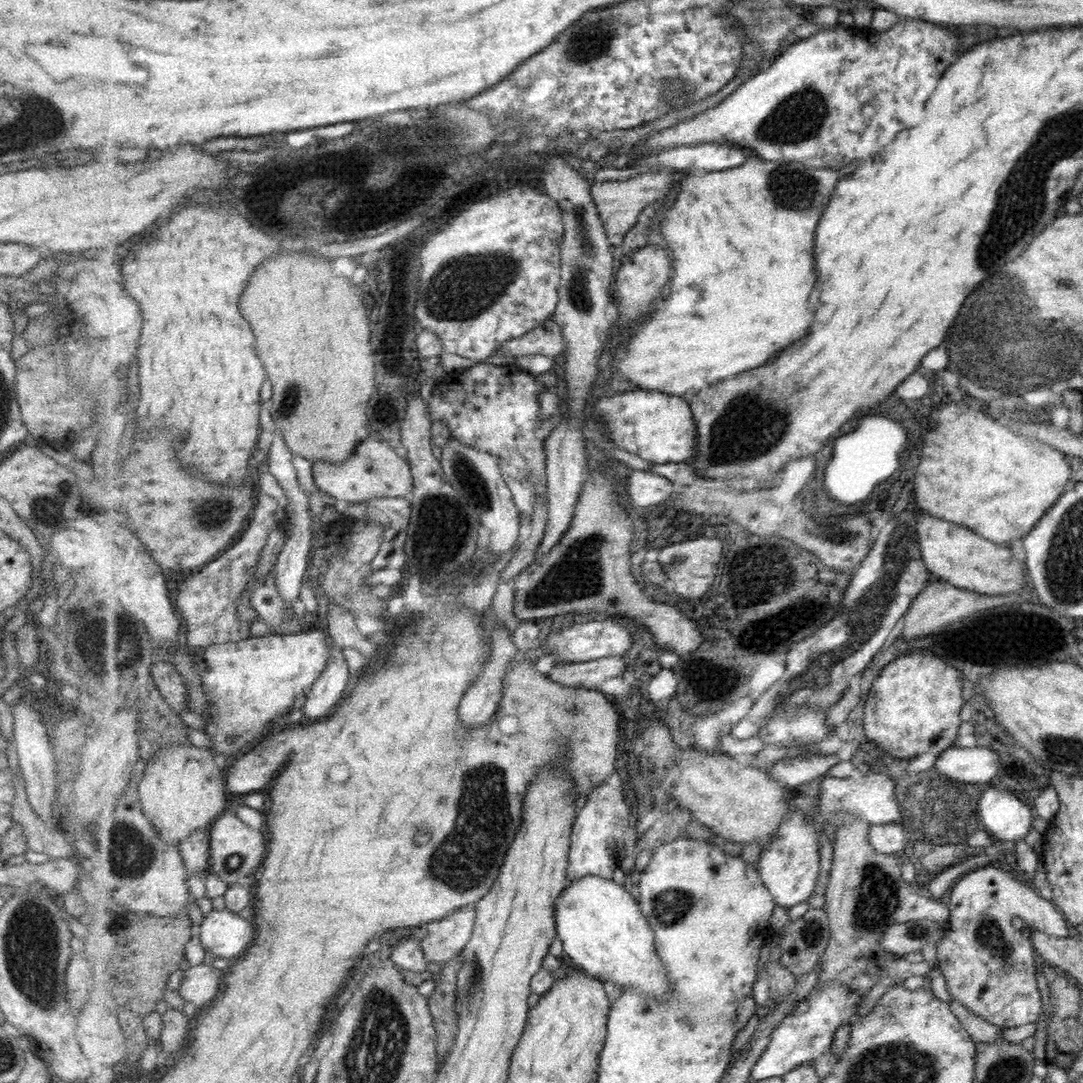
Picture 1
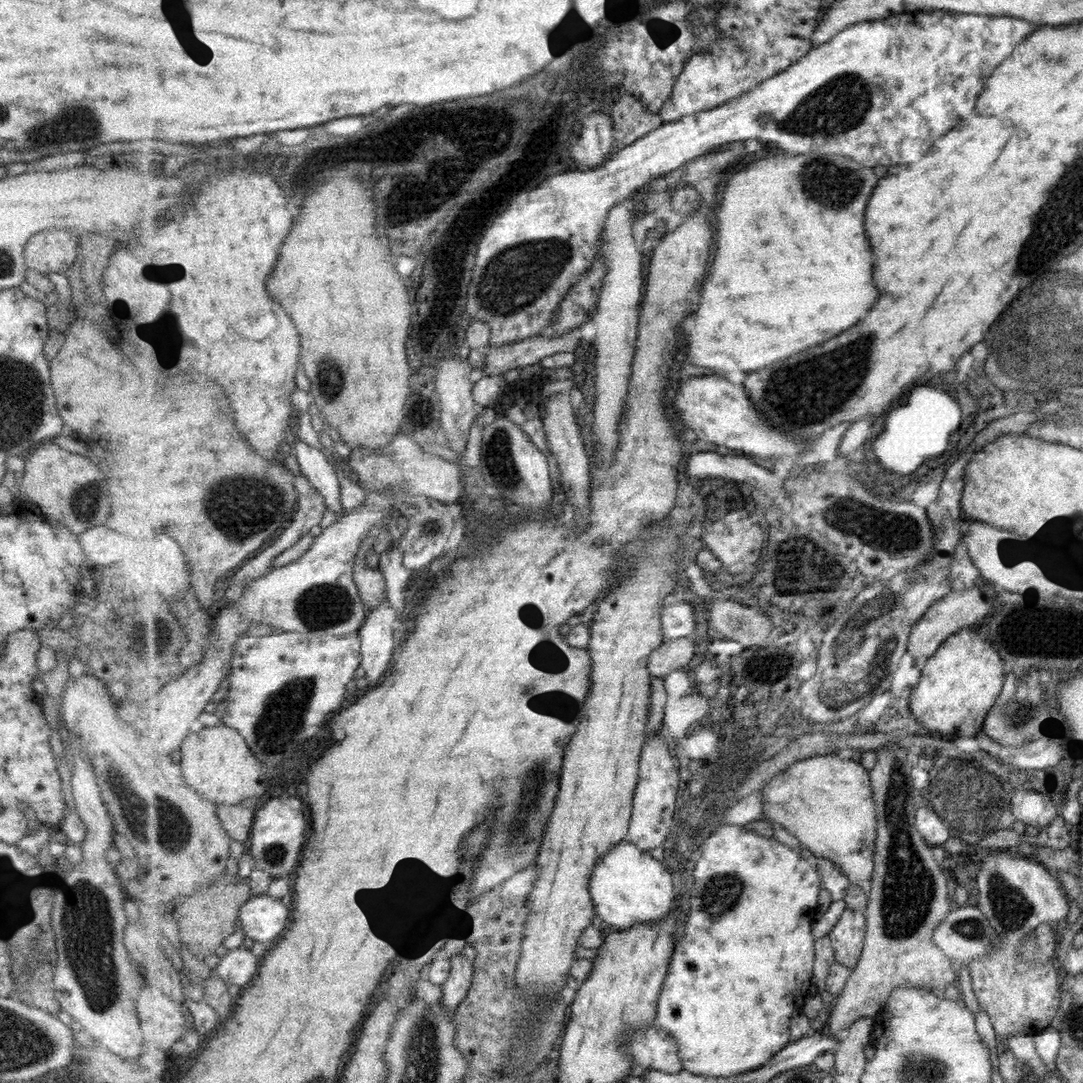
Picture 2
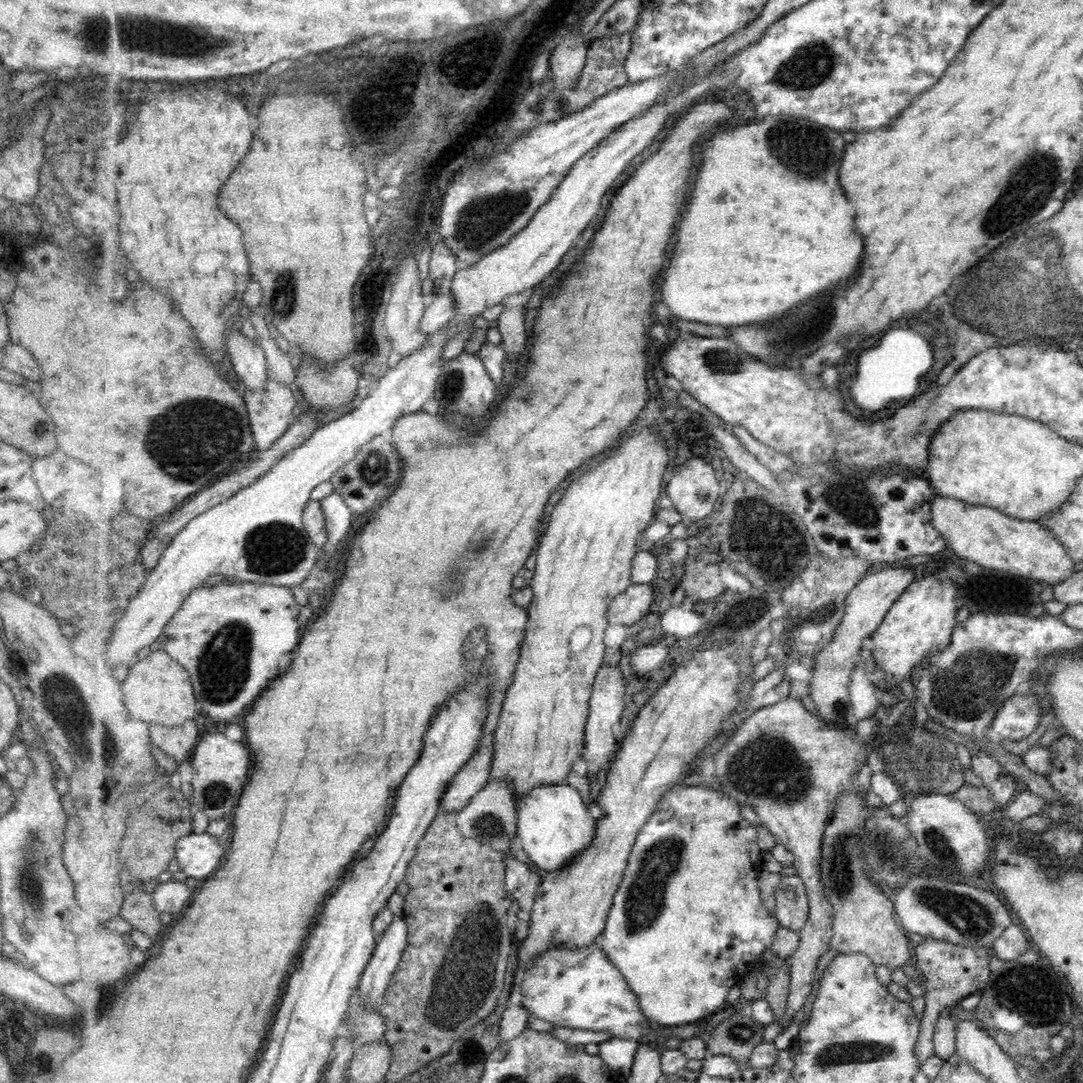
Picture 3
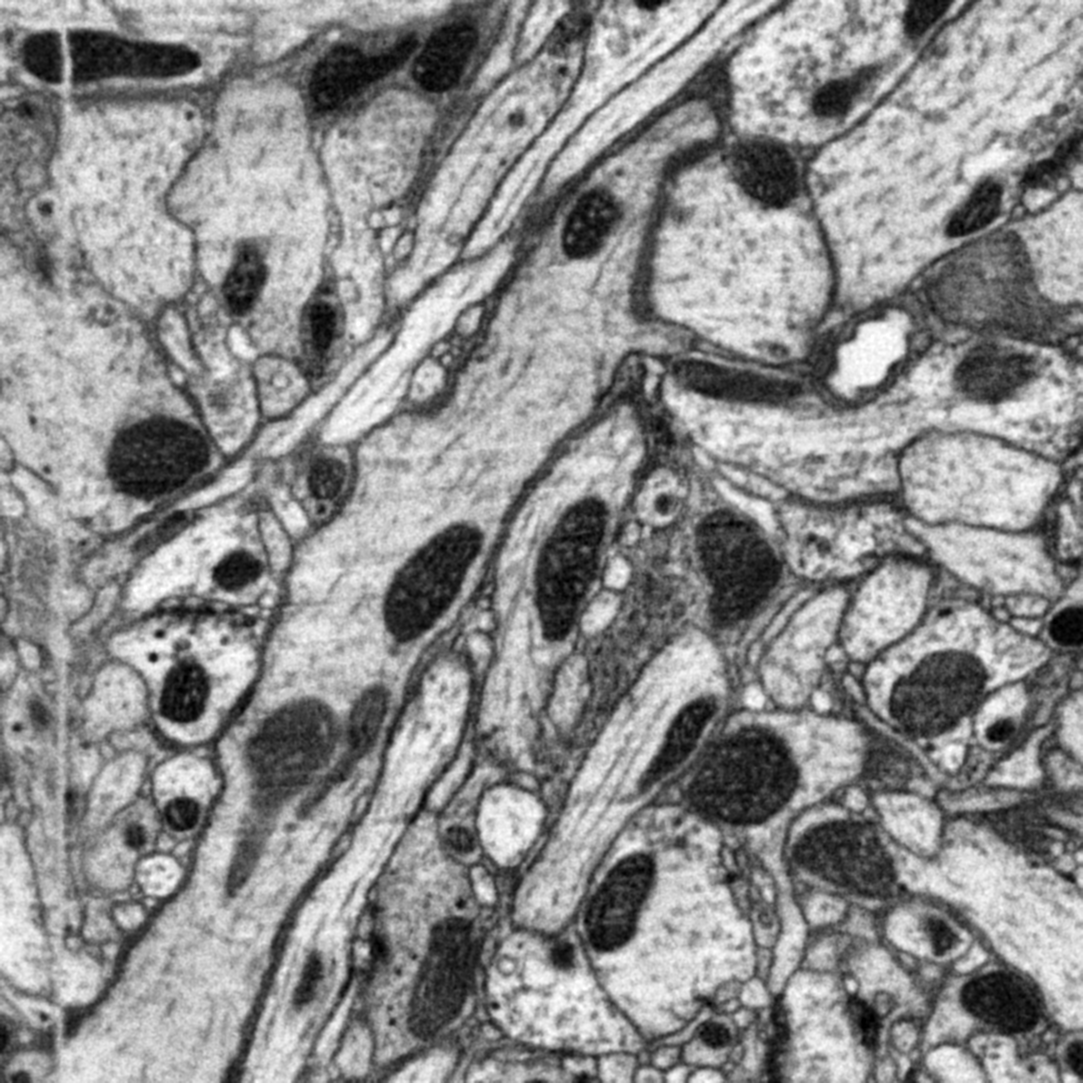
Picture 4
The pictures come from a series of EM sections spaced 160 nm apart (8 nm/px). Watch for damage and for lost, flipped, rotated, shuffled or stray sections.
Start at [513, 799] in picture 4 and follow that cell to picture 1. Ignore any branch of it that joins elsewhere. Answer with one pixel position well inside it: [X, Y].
[602, 930]

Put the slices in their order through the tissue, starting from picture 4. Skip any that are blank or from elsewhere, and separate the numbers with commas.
4, 3, 2, 1

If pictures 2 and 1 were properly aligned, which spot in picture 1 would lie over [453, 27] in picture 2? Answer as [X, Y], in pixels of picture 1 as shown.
[419, 38]

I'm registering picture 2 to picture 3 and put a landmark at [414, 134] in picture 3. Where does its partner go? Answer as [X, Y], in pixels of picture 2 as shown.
[450, 187]

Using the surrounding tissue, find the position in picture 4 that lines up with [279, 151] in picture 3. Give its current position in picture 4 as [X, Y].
[233, 172]

